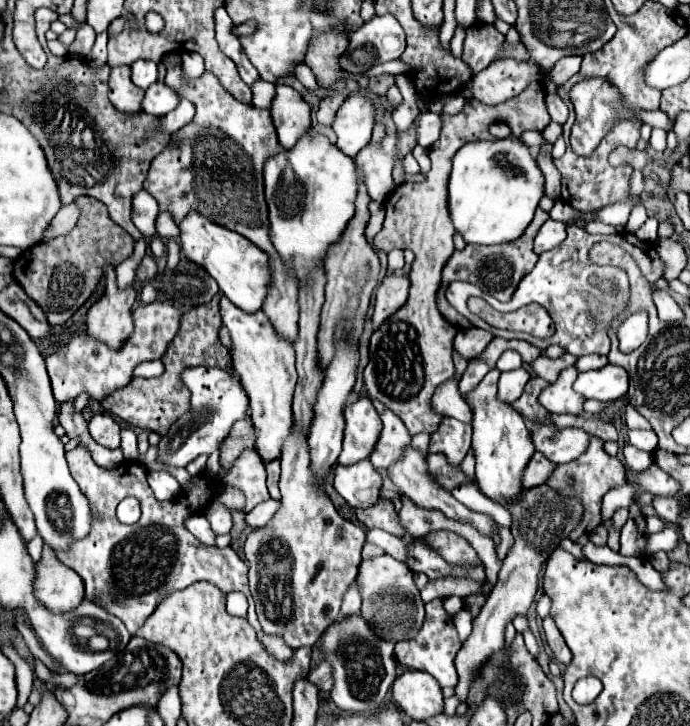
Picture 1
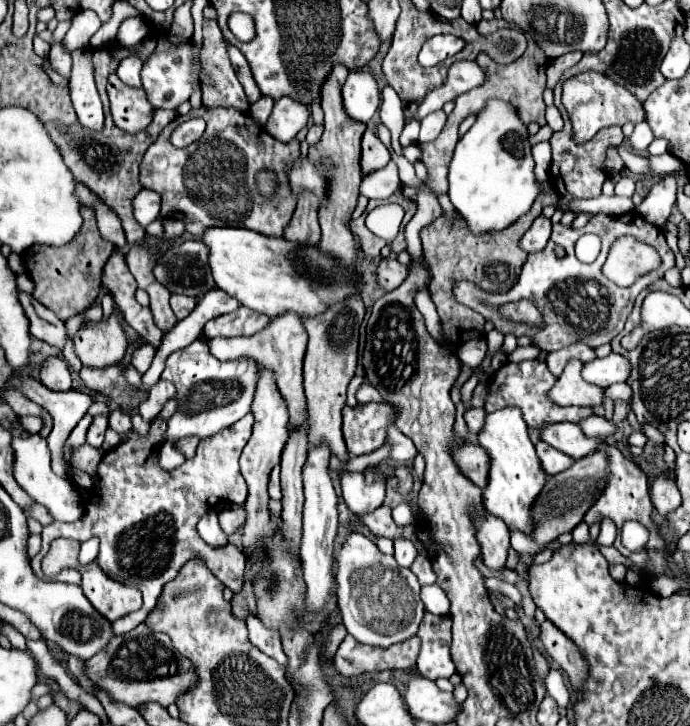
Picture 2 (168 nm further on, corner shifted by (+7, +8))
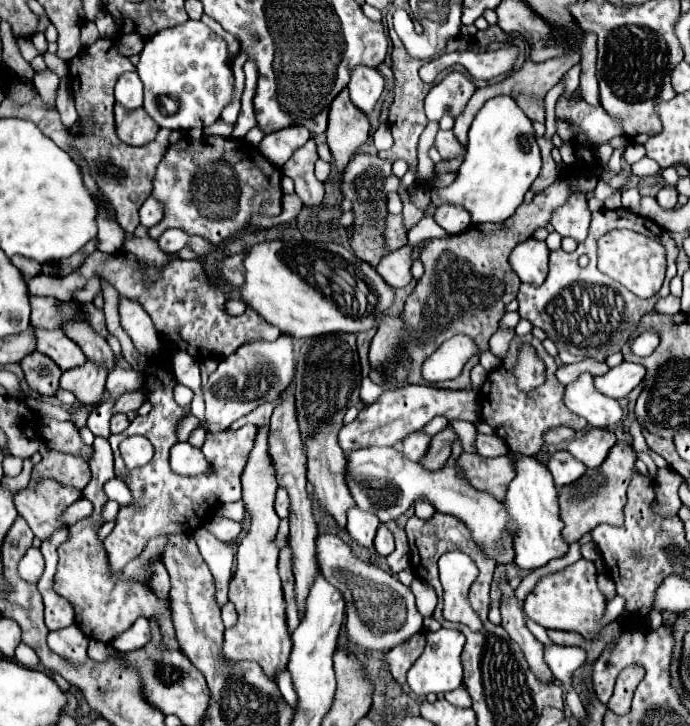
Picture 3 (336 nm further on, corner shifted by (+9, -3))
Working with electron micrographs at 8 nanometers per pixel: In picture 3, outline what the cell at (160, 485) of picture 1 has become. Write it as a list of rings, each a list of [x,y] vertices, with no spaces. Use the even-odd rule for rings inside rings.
[[[177,442],[171,448],[171,470],[181,476],[195,476],[201,472],[209,472],[209,464],[205,464],[201,450],[193,448],[189,442]]]

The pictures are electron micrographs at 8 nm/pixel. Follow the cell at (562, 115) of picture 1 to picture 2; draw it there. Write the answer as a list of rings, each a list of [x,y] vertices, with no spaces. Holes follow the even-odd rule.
[[[555,105],[547,107],[547,125],[553,131],[561,131],[563,129],[563,119],[561,119],[561,113],[559,113],[559,109]]]

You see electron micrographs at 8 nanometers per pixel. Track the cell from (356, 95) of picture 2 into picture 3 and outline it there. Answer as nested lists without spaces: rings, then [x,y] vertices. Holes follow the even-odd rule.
[[[355,68],[347,88],[349,88],[351,102],[357,108],[361,108],[363,114],[371,114],[383,94],[383,86],[385,86],[385,80],[377,70]]]

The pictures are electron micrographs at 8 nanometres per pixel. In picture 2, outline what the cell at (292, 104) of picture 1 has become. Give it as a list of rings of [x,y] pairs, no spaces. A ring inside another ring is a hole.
[[[283,97],[275,103],[269,121],[265,123],[265,131],[271,133],[281,143],[289,143],[309,121],[309,109],[299,105],[297,101]]]

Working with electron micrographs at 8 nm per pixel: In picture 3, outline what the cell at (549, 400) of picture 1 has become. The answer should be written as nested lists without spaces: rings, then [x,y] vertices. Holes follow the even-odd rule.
[[[587,372],[565,388],[563,400],[571,412],[583,416],[595,428],[611,428],[623,416],[619,402],[597,392],[593,386],[593,376]]]

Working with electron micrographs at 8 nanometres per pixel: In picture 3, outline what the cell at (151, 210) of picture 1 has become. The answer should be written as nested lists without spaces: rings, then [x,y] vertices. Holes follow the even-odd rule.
[[[149,196],[139,210],[139,218],[141,218],[141,226],[145,226],[145,228],[155,226],[163,218],[163,204]]]

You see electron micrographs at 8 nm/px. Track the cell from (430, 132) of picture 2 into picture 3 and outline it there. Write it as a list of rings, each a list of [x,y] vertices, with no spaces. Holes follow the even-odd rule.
[[[439,130],[437,136],[435,136],[433,148],[437,148],[437,152],[441,154],[443,160],[451,160],[451,158],[455,158],[459,152],[465,150],[465,146],[455,140],[455,136],[453,136],[451,130]]]

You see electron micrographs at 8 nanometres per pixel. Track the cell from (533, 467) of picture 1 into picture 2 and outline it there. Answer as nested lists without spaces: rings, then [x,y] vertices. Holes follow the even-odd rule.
[[[539,441],[539,443],[537,443],[537,455],[539,455],[541,463],[543,463],[543,469],[545,469],[549,475],[557,475],[559,471],[569,469],[569,467],[575,463],[575,459],[571,459],[571,457],[565,455],[565,453],[561,453],[559,449],[553,449],[553,447],[547,445],[545,441]]]

